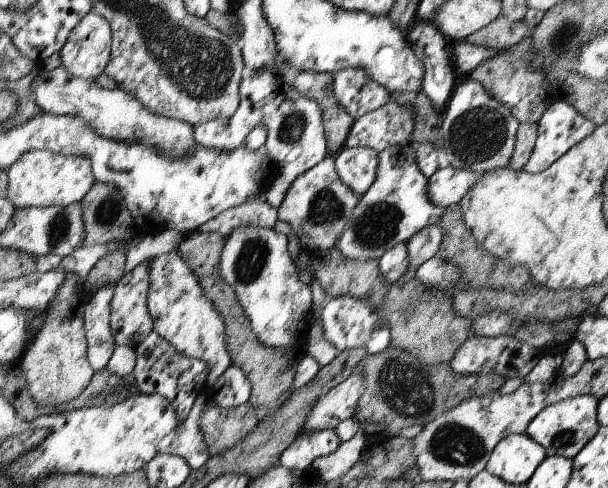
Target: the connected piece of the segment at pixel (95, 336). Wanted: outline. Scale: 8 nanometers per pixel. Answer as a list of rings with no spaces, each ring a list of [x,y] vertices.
[[[106,285],[88,298],[84,312],[84,325],[87,326],[88,359],[96,374],[106,367],[112,357],[115,341],[110,331],[110,312],[112,311],[113,287]]]

